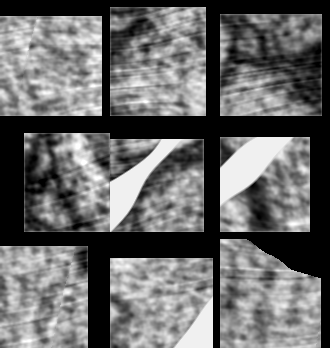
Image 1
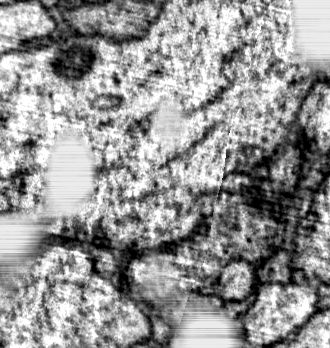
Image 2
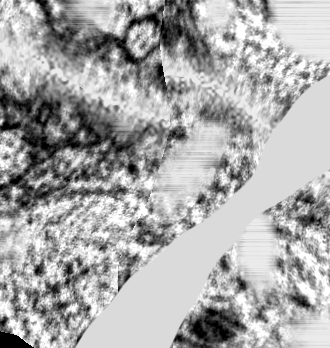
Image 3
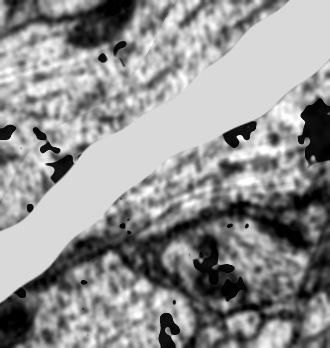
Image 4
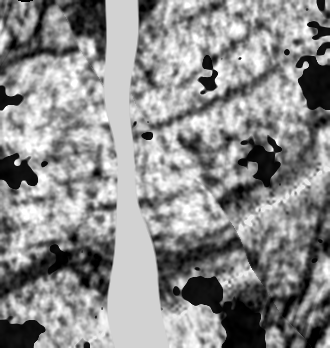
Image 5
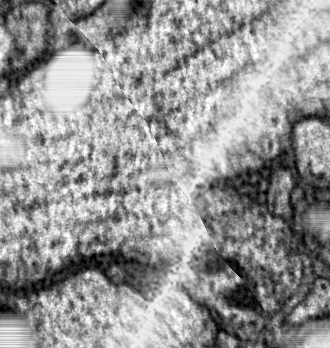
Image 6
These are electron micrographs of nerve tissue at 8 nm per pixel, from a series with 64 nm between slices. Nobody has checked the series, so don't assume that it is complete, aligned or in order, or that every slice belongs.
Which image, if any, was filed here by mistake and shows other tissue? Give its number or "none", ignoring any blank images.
none

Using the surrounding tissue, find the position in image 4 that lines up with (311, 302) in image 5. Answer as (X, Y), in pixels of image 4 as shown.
(312, 330)

